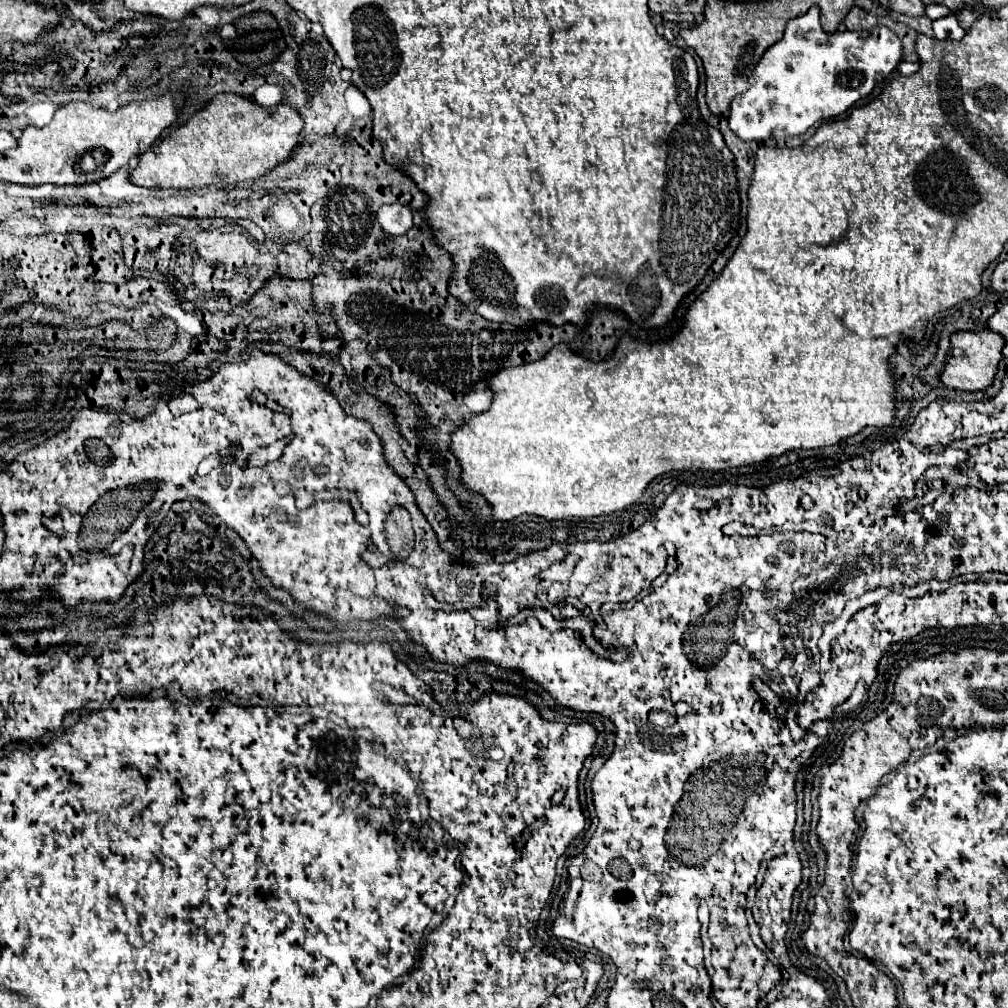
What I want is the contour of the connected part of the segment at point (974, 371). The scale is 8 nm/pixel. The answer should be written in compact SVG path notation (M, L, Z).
M959 331L959 333L953 333L951 335L951 357L947 361L947 367L941 371L941 381L951 387L951 389L961 389L961 391L981 391L981 389L987 389L995 375L997 375L997 369L999 369L999 363L1003 359L1001 351L1003 351L1003 345L1005 345L1005 339L1003 335L995 333L995 331Z

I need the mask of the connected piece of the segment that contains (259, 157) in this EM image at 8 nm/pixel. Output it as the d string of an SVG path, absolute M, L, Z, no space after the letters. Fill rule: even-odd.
M219 93L215 95L205 109L193 113L183 125L175 127L163 141L159 141L153 149L139 155L139 165L129 171L131 183L139 187L167 187L167 189L201 189L209 185L235 185L243 181L255 181L261 175L269 173L283 161L287 161L299 143L301 131L301 115L297 109L289 105L277 105L271 109L263 109L255 105L249 97Z

